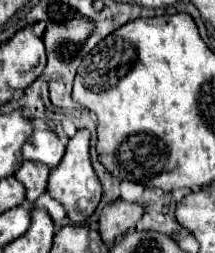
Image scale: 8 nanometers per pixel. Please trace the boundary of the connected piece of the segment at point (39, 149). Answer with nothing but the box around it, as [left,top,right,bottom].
[22,130,66,170]

